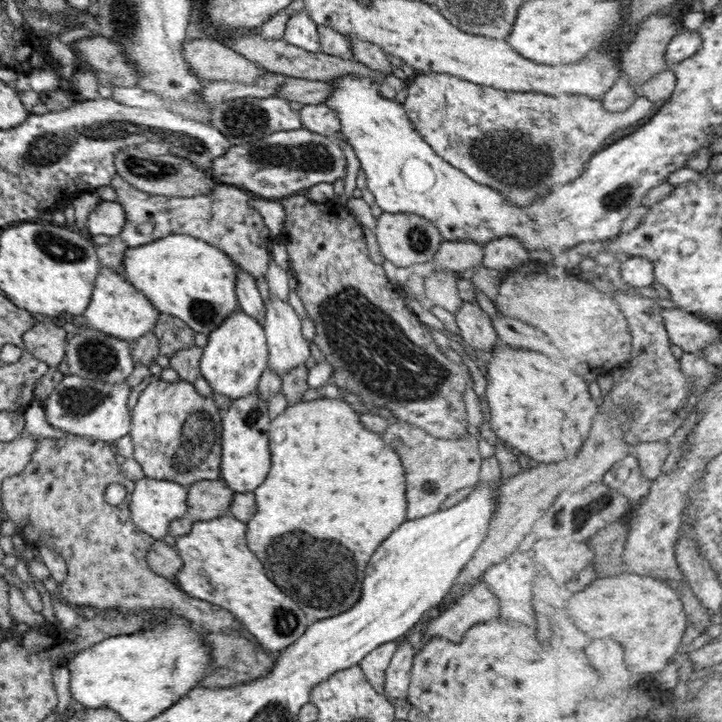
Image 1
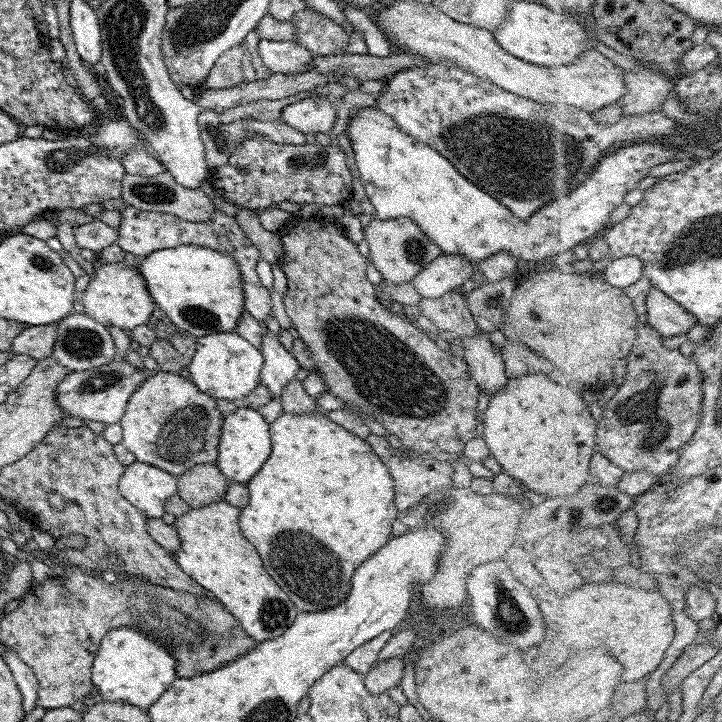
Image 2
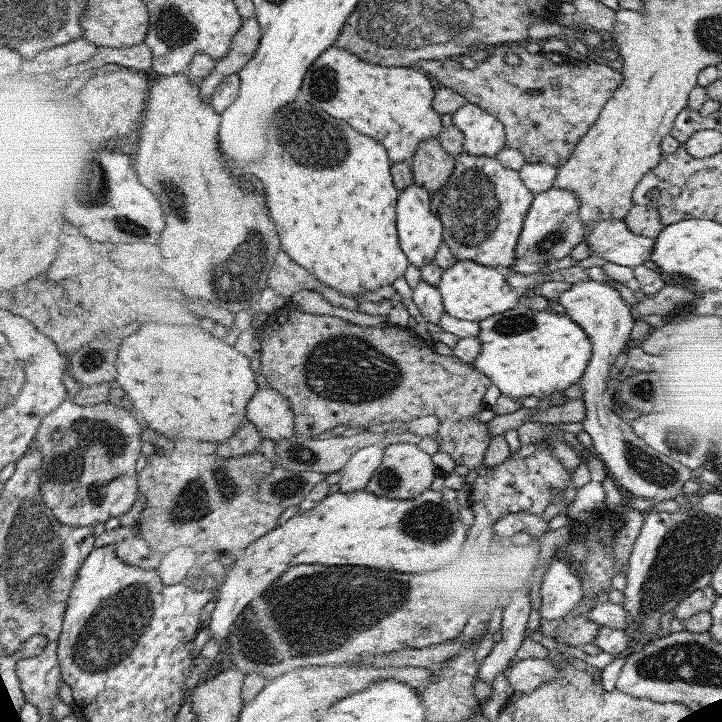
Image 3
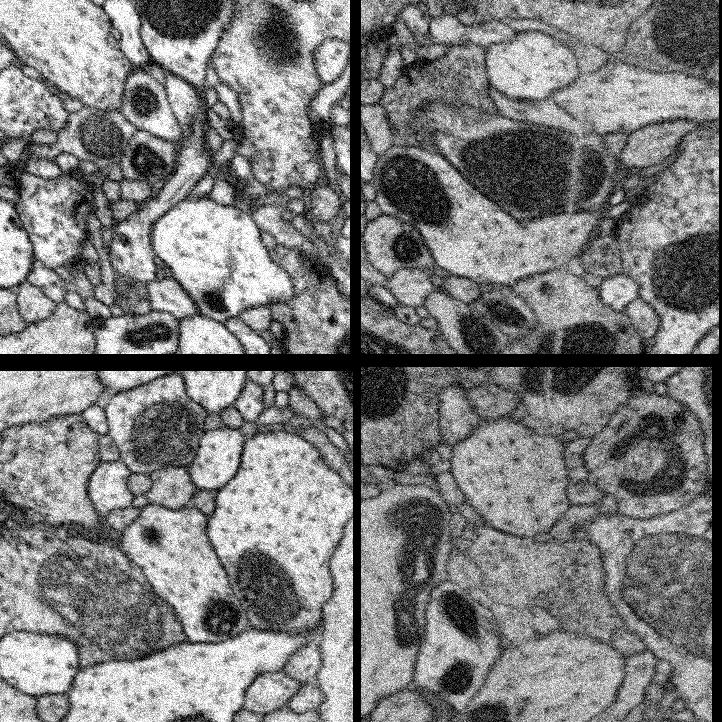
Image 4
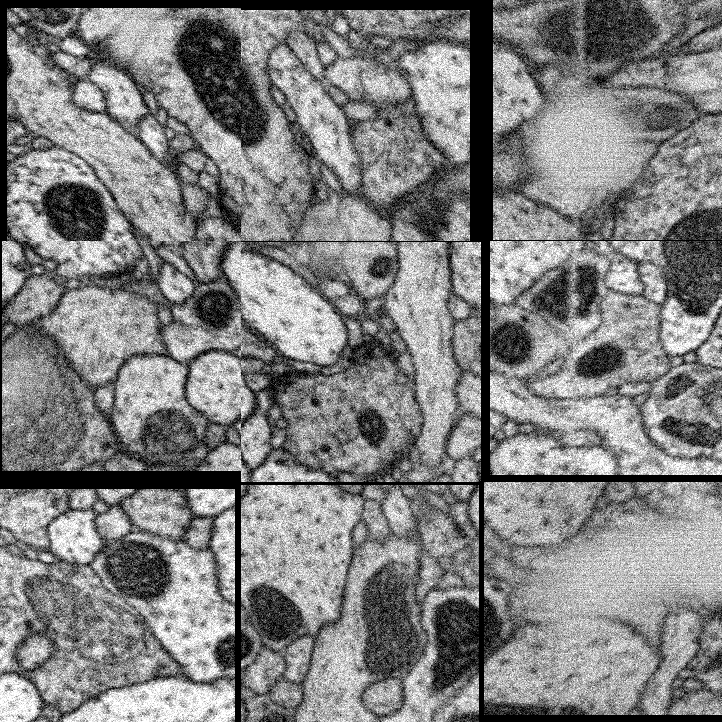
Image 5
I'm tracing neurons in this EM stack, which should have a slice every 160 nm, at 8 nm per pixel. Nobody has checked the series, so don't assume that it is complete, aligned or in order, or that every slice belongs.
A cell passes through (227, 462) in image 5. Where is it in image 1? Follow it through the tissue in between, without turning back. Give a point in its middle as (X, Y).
(244, 430)

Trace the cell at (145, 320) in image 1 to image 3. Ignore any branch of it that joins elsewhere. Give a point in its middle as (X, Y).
(597, 306)

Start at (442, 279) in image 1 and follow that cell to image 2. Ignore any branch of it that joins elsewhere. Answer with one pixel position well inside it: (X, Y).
(450, 313)

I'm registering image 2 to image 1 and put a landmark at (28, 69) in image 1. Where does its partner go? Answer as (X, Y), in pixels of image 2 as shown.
(37, 95)

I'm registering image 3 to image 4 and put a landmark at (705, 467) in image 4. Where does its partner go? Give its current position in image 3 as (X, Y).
(23, 483)

